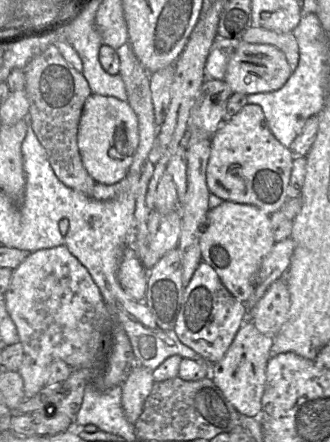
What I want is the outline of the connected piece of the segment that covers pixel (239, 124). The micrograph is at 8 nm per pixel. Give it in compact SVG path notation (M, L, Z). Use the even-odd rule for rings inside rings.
M247 103L218 127L211 138L211 151L206 170L211 194L223 201L255 205L271 215L287 200L294 154L271 133L262 108Z

